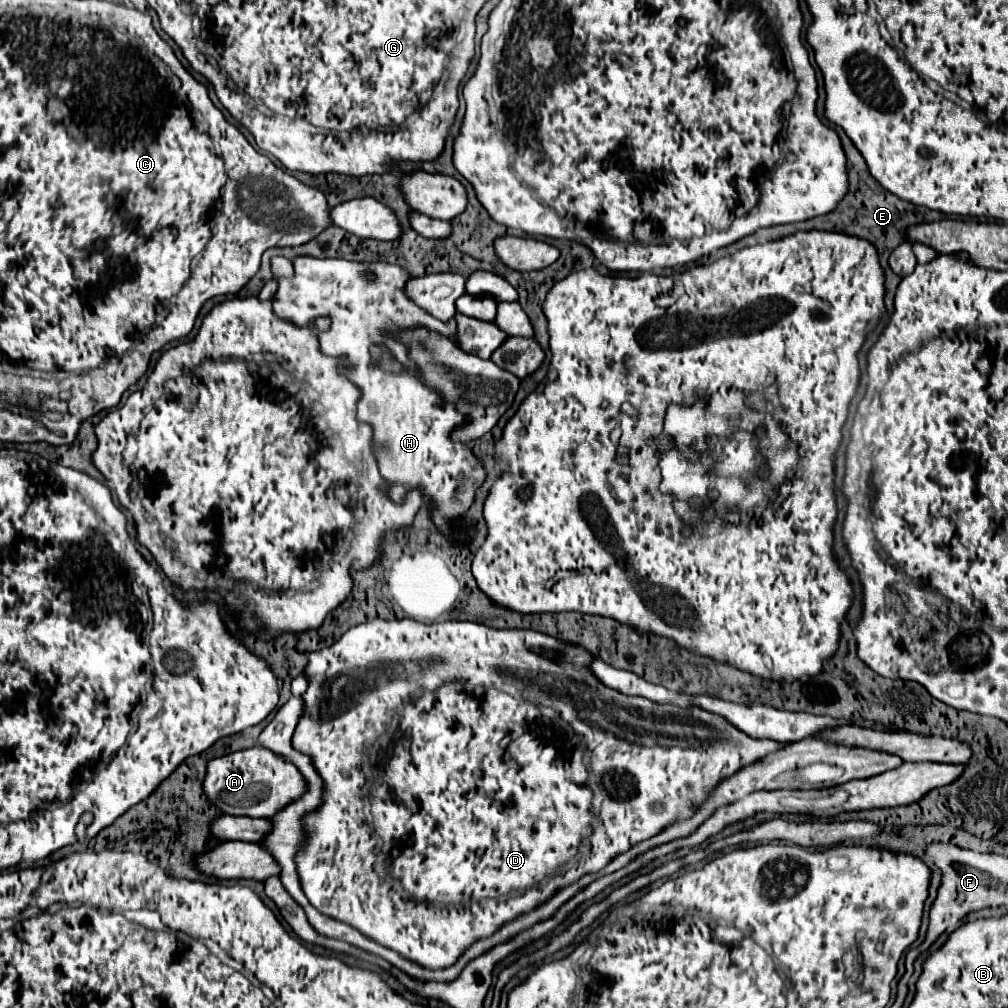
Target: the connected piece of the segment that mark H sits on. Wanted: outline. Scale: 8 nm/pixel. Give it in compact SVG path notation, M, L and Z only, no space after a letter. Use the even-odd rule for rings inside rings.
M311 255L297 257L293 259L293 277L279 277L277 279L277 293L273 295L273 311L279 317L285 317L287 321L293 321L293 325L305 325L309 327L317 317L329 317L331 327L325 333L319 333L319 349L323 355L331 355L339 359L339 365L351 365L349 371L343 375L353 381L361 389L361 399L359 399L359 409L357 409L357 419L361 423L371 425L373 429L373 441L376 451L378 466L382 477L387 483L381 487L387 497L393 503L403 503L405 495L413 489L421 489L421 495L431 503L431 521L437 527L437 531L449 541L457 545L469 545L473 541L471 533L463 525L463 521L469 517L469 509L475 501L475 491L477 487L483 485L487 471L483 463L473 455L471 447L467 443L459 443L451 439L451 433L469 423L469 417L457 411L457 405L445 401L435 389L427 387L421 383L417 365L409 361L409 351L407 345L395 339L395 333L415 329L415 327L425 327L441 337L451 339L457 345L457 323L455 319L449 319L447 323L439 321L437 317L429 315L425 309L415 305L407 295L405 295L405 285L413 275L387 261L349 261L341 257L325 257L317 259ZM371 345L385 345L389 353L401 363L399 373L385 371L377 361L371 359L369 347Z

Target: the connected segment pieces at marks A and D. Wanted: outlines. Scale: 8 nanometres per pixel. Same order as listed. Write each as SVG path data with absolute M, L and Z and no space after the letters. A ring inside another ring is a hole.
M257 745L225 757L211 759L207 765L205 793L221 813L273 817L277 809L283 809L285 805L289 805L289 801L297 801L297 797L305 793L305 779L291 761L285 761L285 757L281 757L279 753Z
M373 619L373 621L369 621L369 623L363 623L363 625L355 625L355 627L353 627L353 629L349 629L349 631L347 631L347 633L345 633L345 635L343 635L343 637L341 637L341 639L339 639L339 641L337 641L337 643L335 643L335 645L331 645L331 647L325 647L325 649L321 649L321 651L317 651L317 653L311 653L311 655L309 655L309 663L307 663L307 669L305 669L305 673L307 673L307 677L309 677L309 687L307 687L307 691L305 691L305 693L303 693L303 701L305 701L305 713L303 713L303 717L301 717L301 721L299 721L299 725L297 725L297 729L295 729L295 735L293 735L293 747L295 747L295 749L297 749L297 751L301 751L301 753L305 753L305 755L309 755L309 757L311 757L311 759L313 759L313 763L315 763L315 767L317 767L317 771L319 771L319 775L321 775L321 777L323 777L323 781L325 781L325 803L323 803L323 805L321 805L321 807L319 807L319 811L317 811L317 813L313 813L313 815L307 815L307 817L305 817L305 823L307 823L307 829L309 829L309 839L307 839L307 843L305 843L305 845L303 845L303 849L301 849L301 851L299 851L299 853L297 853L297 859L295 859L295 861L297 861L297 869L299 869L299 877L301 877L301 887L303 887L303 891L305 891L305 895L307 895L307 899L309 899L309 901L311 901L311 903L313 903L313 905L315 905L315 907L317 907L317 909L319 909L319 911L321 911L321 913L325 913L325 915L329 915L329 917L333 917L333 919L339 919L339 921L343 921L343 923L349 923L349 925L353 925L353 927L357 927L357 929L359 929L359 931L361 931L361 933L363 933L363 935L367 935L367 937L371 937L371 939L373 939L373 941L377 941L377 943L381 943L381 945L385 945L385 947L389 947L389 949L395 949L395 951L397 951L397 953L399 953L399 955L403 955L403 957L407 957L407 959L411 959L411 961L415 961L415 963L419 963L419 965L423 965L423 967L429 967L429 969L443 969L443 967L449 967L449 965L453 965L453 963L455 963L455 961L457 961L457 957L459 957L459 955L461 955L461 953L463 953L463 951L465 951L465 949L467 949L467 947L469 947L469 945L471 945L471 943L473 943L473 941L477 941L477 939L479 939L479 937L489 937L489 935L493 935L493 931L495 931L495 929L497 929L497 927L499 927L499 925L503 925L503 921L509 921L509 919L513 919L513 917L515 917L515 915L521 915L521 913L525 913L525 911L529 911L529 909L533 909L533 907L535 907L535 905L539 905L539 903L541 903L541 901L547 901L547 899L549 899L549 897L551 897L551 895L553 895L553 893L555 893L555 891L557 891L557 889L561 889L561 887L563 887L563 885L569 885L569 883L573 883L573 881L575 881L575 879L579 879L579 877L581 877L581 875L585 875L585 873L595 873L595 871L599 871L599 869L601 869L601 867L603 867L603 865L607 865L607 861L609 861L609 859L611 859L611 857L613 857L613 855L617 855L617 853L621 853L621 851L627 851L627 849L629 849L629 845L635 845L635 843L639 843L639 841L643 841L643 839L649 839L649 837L651 837L651 835L656 835L656 834L657 834L657 833L659 833L659 831L662 831L662 830L663 830L663 829L665 829L665 827L667 827L667 825L671 825L671 823L675 823L675 821L679 821L679 819L687 819L687 817L691 817L691 815L693 815L693 809L695 809L695 805L699 805L699 803L701 803L701 801L703 801L703 799L705 799L705 797L707 797L707 795L709 795L709 791L711 791L711 789L713 789L713 787L715 787L715 785L717 785L717 783L719 783L719 779L723 779L723 777L727 777L727 775L733 775L733 773L735 773L735 771L737 771L737 769L739 769L739 767L741 767L741 765L749 765L749 763L753 763L753 761L757 761L757 759L761 759L761 757L765 757L765 755L767 755L767 753L773 753L773 751L777 751L777 749L781 749L781 747L783 747L783 745L781 745L781 743L777 743L777 741L769 741L769 739L751 739L751 737L747 737L747 735L745 735L745 733L741 733L741 731L739 731L739 729L735 729L735 727L733 727L733 725L731 725L731 723L729 723L729 721L725 721L725 719L723 719L723 717L719 717L719 715L713 715L713 713L707 713L707 711L703 711L703 709L677 709L677 707L673 707L673 705L657 705L657 703L653 703L653 701L649 701L649 699L643 699L643 697L627 697L627 695L623 695L623 693L619 693L619 691L615 691L615 689L609 689L609 687L605 687L605 685L603 685L603 683L601 683L601 681L597 681L597 679L595 679L595 677L593 677L593 675L591 675L591 671L587 671L587 669L585 669L585 665L587 665L587 663L589 663L589 661L591 661L591 659L593 659L593 655L591 655L591 653L589 653L589 651L585 651L585 649L583 649L583 647L579 647L579 645L571 645L571 643L565 643L565 641L559 641L559 639L555 639L555 637L549 637L549 635L545 635L545 633L537 633L537 631L531 631L531 629L491 629L491 627L485 627L485 625L481 625L481 623L471 623L471 621L445 621L445 623L433 623L433 625L425 625L425 623L419 623L419 621L413 621L413 619L393 619L393 621L383 621L383 619ZM529 647L547 647L547 649L559 649L559 651L561 651L561 653L563 653L563 655L561 655L561 657L559 657L559 659L557 659L557 661L549 661L549 659L545 659L545 657L541 657L541 655L537 655L537 653L531 653L531 651L529 651ZM435 665L437 665L437 667L439 667L439 669L449 669L449 671L451 671L451 673L427 673L427 671L429 671L429 669L437 669L437 667L435 667ZM453 667L459 667L459 669L467 669L467 667L469 667L469 671L479 671L479 669L483 669L483 671L489 671L489 673L453 673ZM545 705L549 705L549 713L551 713L551 711L557 711L557 713L561 713L561 721L569 721L569 725L573 725L573 731L575 731L575 733L581 733L581 737L583 737L583 741L585 741L585 747L587 747L587 749L589 749L589 753L591 753L591 759L589 759L589 771L587 771L587 767L585 767L585 761L583 761L583 755L585 755L585 747L563 747L563 741L561 741L561 739L563 739L563 731L561 731L561 729L557 729L557 725L555 725L555 727L551 727L551 725L547 725L547 723L549 723L549 721L553 721L553 717L551 717L551 719L549 719L549 717L545 717L545 713L543 713L543 711L545 711ZM387 721L391 721L391 729L389 729L389 731L387 731L387 733L383 733L383 731L385 731L385 723L387 723ZM375 741L377 741L377 743L379 743L379 747L377 747L377 749L375 749L375 751L371 751L371 747L373 747L373 745L375 745ZM363 755L369 755L369 763L365 763L365 765L367 765L367 767L369 767L369 765L371 765L371 769L373 769L373 775L369 775L369 787L373 787L373 803L371 803L371 813L373 813L373 819L375 819L375 823L377 823L377 827L373 827L373 829L375 829L375 835L373 835L373 829L372 829L372 828L371 828L371 827L370 827L370 826L369 826L369 825L368 825L368 824L367 824L367 822L366 822L366 815L365 815L365 813L364 813L364 810L363 810L363 802L362 802L362 801L361 801L361 799L359 799L359 797L361 797L361 796L362 796L362 794L363 794L363 787L365 787L365 783L367 783L367 779L365 779L365 773L363 773L363 771L361 771L361 763L363 763ZM589 789L593 789L593 791L597 791L597 789L605 789L605 793L607 793L607 795L605 795L605 797L603 797L603 801L601 801L601 809L599 809L599 815L597 815L597 821L593 821L593 819L595 819L595 811L593 811L593 807L591 807L591 795L589 795ZM587 835L589 835L589 843L591 843L591 849L589 849L589 851L587 851L587 853L585 853L585 855L583 855L583 845L585 845L585 837L587 837ZM380 841L383 841L383 845L381 845L381 859L383 859L383 863L385 863L385 875L387 875L387 877L379 877L379 875L377 875L377 873L375 873L375 863L377 863L377 857L378 857L378 854L379 854L379 851L378 851L378 853L377 853L377 851L375 851L375 850L376 850L376 849L377 849L377 845L378 845L378 846L379 846L379 845L380 845Z

